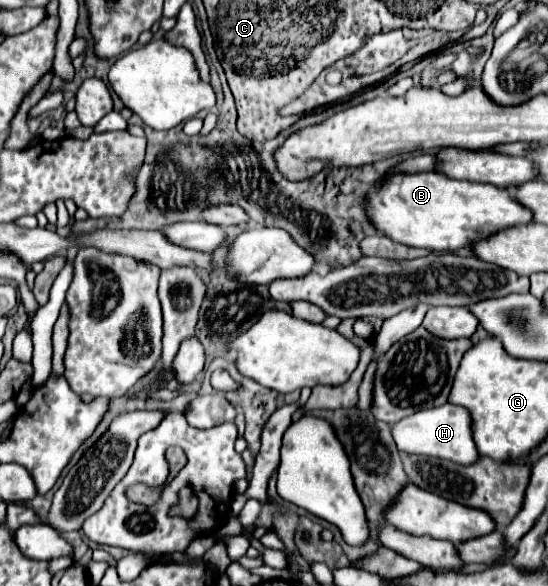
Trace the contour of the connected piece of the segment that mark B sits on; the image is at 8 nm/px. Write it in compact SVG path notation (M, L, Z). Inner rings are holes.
M442 173L392 175L376 193L368 195L366 215L376 229L410 247L456 251L484 241L508 227L532 223L532 211L518 203L508 189L488 183L456 181Z

